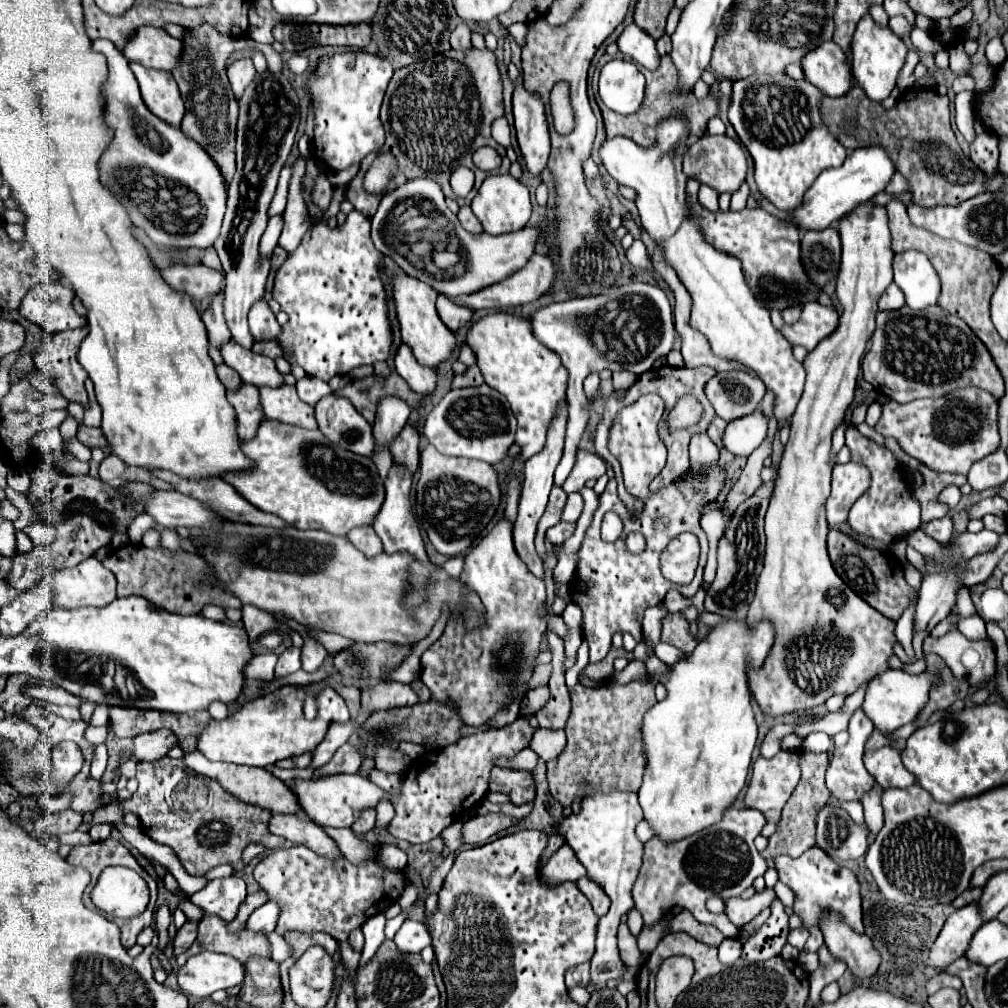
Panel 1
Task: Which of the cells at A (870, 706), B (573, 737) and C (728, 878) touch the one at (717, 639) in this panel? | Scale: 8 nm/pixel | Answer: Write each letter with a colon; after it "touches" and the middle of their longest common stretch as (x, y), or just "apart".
A: apart
B: touches (644, 745)
C: touches (694, 833)

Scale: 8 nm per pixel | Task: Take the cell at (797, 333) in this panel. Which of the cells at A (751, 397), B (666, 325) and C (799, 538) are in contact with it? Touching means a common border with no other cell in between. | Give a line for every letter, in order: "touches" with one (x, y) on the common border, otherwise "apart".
A: apart
B: apart
C: touches (828, 335)

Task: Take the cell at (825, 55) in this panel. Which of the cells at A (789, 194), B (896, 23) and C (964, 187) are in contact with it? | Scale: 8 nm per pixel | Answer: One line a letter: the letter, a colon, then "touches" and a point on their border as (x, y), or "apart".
A: touches (815, 86)
B: apart
C: touches (840, 95)

